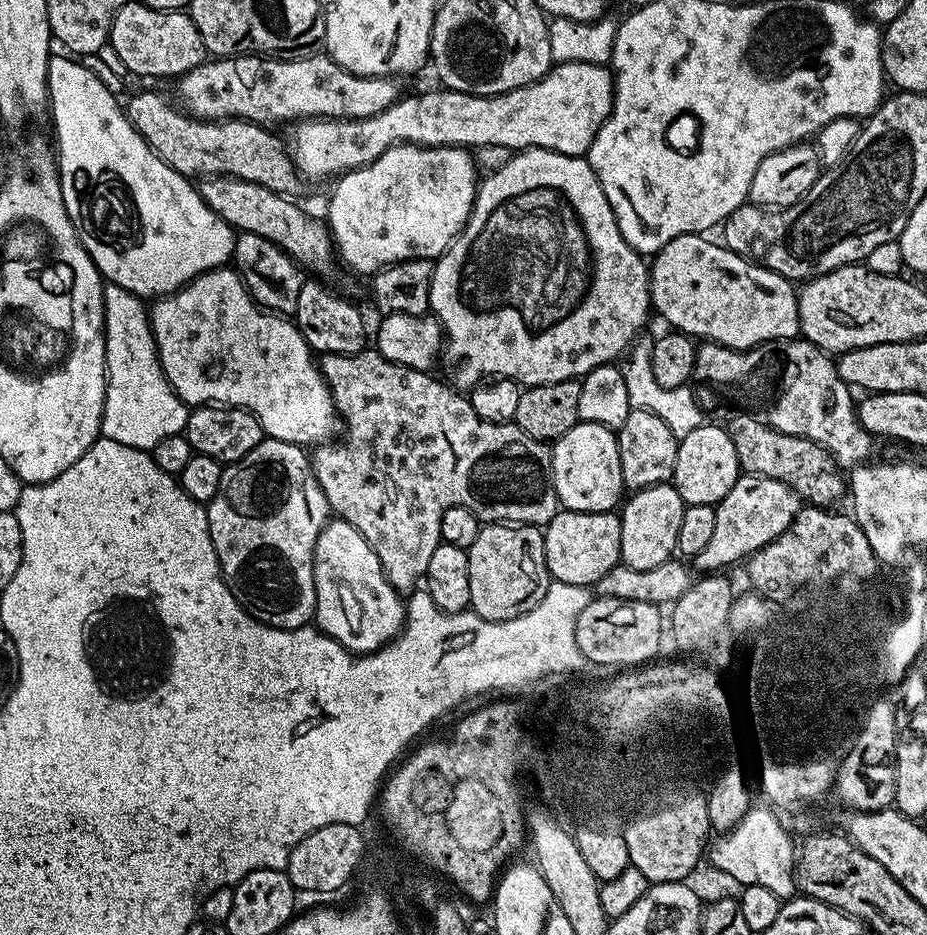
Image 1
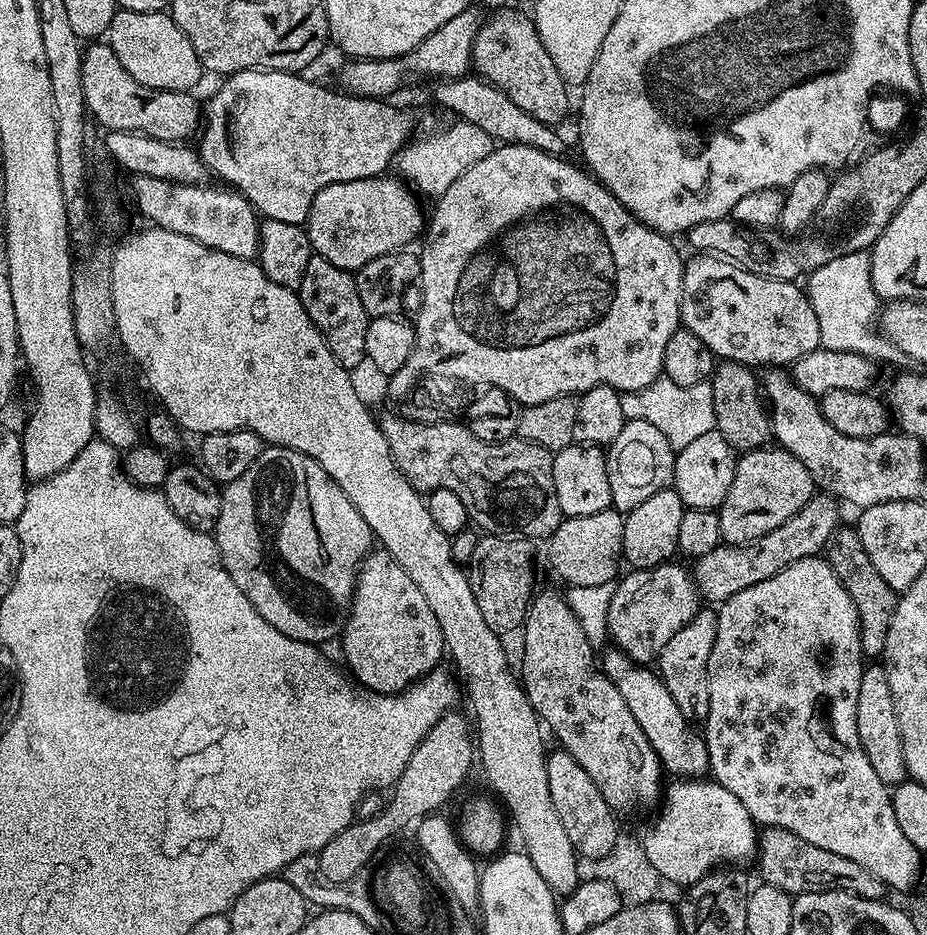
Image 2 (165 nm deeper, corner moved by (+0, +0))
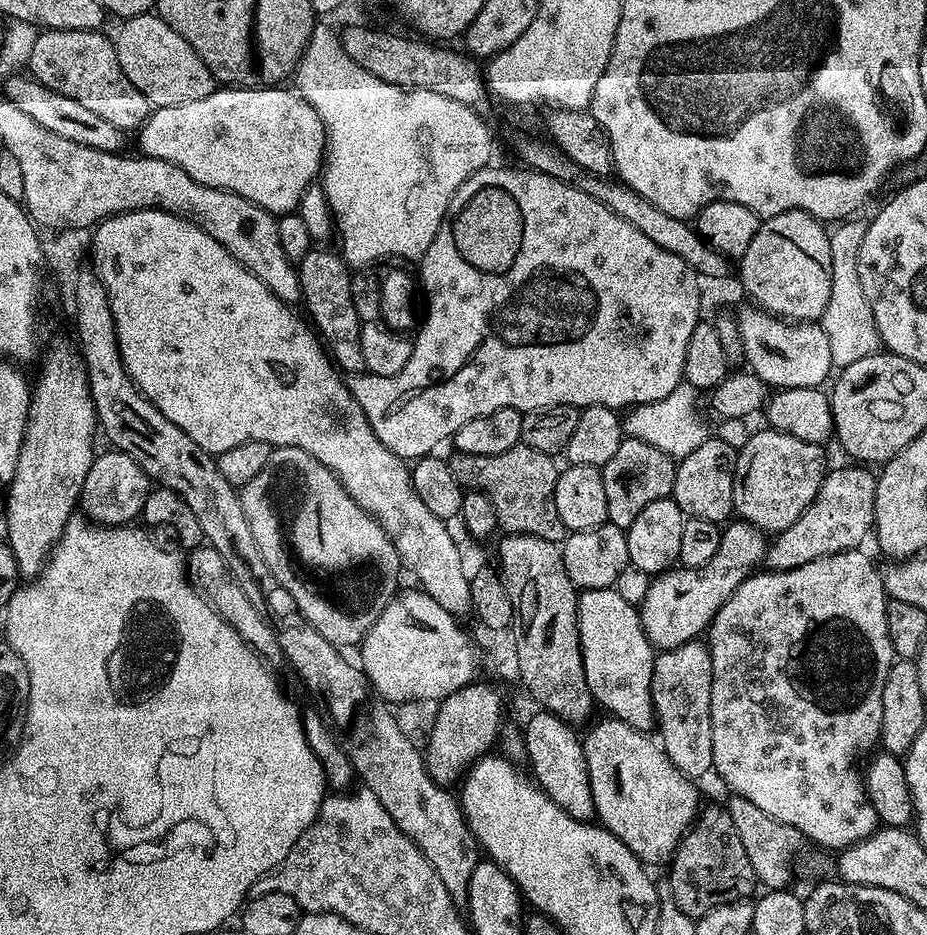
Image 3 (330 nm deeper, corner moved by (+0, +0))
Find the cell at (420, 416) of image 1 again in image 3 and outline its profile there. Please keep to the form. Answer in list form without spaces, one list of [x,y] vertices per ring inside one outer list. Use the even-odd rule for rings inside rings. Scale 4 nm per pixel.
[[[518,443],[510,450],[506,450],[506,454],[493,456],[460,454],[455,458],[457,459],[454,460],[455,471],[475,491],[485,492],[490,502],[494,502],[497,525],[505,533],[563,541],[566,529],[558,518],[556,507],[552,505],[558,475],[558,464],[555,464],[557,461],[553,457],[542,454],[542,450],[534,450],[530,446]]]

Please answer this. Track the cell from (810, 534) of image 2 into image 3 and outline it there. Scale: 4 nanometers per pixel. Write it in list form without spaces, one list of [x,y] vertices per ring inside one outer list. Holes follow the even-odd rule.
[[[868,466],[852,467],[856,468],[836,468],[833,472],[831,469],[825,475],[814,502],[802,510],[798,522],[775,533],[764,556],[764,564],[771,571],[794,570],[798,566],[806,566],[806,562],[814,562],[830,554],[850,552],[859,549],[867,536],[869,539],[876,523],[874,502],[877,473]]]

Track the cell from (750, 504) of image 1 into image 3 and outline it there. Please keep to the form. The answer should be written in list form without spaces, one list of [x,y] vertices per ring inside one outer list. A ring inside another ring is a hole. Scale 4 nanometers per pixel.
[[[767,426],[761,428],[761,432],[753,431],[749,441],[736,453],[732,511],[765,534],[775,534],[798,522],[802,510],[814,502],[826,475],[825,449]]]

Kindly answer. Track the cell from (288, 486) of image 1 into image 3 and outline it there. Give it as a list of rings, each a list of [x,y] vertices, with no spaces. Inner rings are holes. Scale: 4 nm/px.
[[[273,447],[270,458],[258,475],[250,478],[239,489],[242,510],[246,510],[246,522],[254,530],[254,542],[262,550],[262,558],[279,576],[282,586],[290,590],[298,610],[332,645],[341,650],[359,645],[364,635],[374,626],[378,614],[397,594],[402,573],[400,555],[384,527],[342,486],[342,482],[318,458],[297,448]]]

